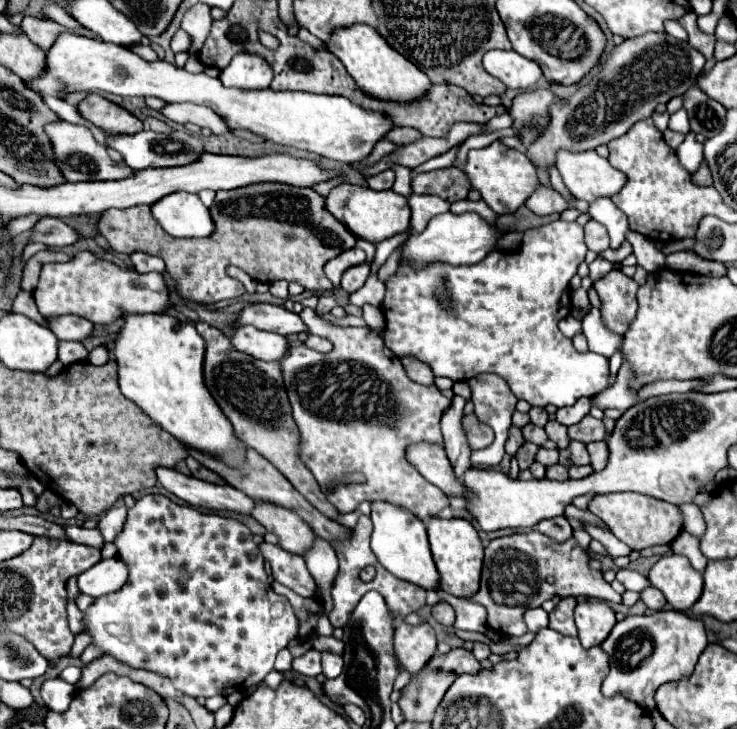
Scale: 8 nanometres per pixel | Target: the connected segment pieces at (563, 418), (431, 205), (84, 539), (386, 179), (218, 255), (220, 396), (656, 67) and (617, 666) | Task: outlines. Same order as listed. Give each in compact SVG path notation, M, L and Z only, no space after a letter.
M583 398L583 400L577 400L571 408L559 408L557 414L555 414L555 418L557 418L557 422L561 422L563 426L573 426L573 424L577 424L585 414L589 414L589 408L591 408L589 400Z
M413 192L407 196L407 202L409 202L409 208L413 212L413 216L411 216L413 232L423 232L423 228L427 226L427 222L433 216L449 210L449 204L439 196L423 196L423 194Z
M65 524L63 532L67 532L67 540L71 540L71 542L85 544L85 546L95 546L95 548L103 546L103 538L101 538L101 534L97 530L89 530L89 528L83 528L83 526L69 526L69 524Z
M385 170L385 172L379 172L375 176L367 176L367 186L371 190L389 190L395 182L395 174L393 170Z
M263 182L263 184L251 184L235 190L219 190L215 194L215 200L209 208L211 218L215 220L215 232L207 238L173 238L167 234L151 216L151 210L143 210L143 206L127 208L127 210L107 210L101 214L97 226L99 232L109 242L111 250L119 254L133 254L133 252L145 252L153 254L165 260L167 274L177 284L177 294L185 300L193 300L199 304L215 304L219 300L239 298L241 296L241 282L227 276L225 268L229 264L239 266L245 270L253 280L257 282L275 282L275 280L287 280L297 282L307 290L333 290L333 284L323 274L323 264L339 252L349 250L355 246L355 236L339 222L331 212L325 208L325 198L319 196L313 188L295 188L289 184L275 184L275 182Z
M197 322L195 326L207 342L203 364L207 388L219 404L219 408L225 412L225 416L231 420L235 436L243 444L265 456L321 514L325 514L331 520L339 518L339 512L331 508L325 492L317 484L315 476L311 476L311 470L307 470L303 460L299 460L301 436L295 420L291 418L291 404L287 400L287 390L283 384L279 362L263 362L231 348L231 340L219 328L213 328L205 322Z
M647 32L637 38L627 38L619 44L601 72L579 92L567 98L567 104L551 106L551 124L529 148L527 156L537 170L555 166L559 150L585 152L623 136L635 122L649 118L657 104L667 104L673 96L681 96L697 80L705 60L683 60L683 42L665 32Z
M657 610L647 616L627 616L613 626L611 636L601 644L611 662L611 670L603 680L603 694L613 696L615 692L623 692L641 708L653 710L655 690L665 682L689 676L705 646L707 632L701 618L679 610Z

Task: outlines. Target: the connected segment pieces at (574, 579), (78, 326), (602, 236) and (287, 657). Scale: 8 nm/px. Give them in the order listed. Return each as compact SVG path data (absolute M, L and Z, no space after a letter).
M537 530L495 538L485 548L481 586L471 600L487 608L487 626L503 636L525 634L523 612L541 606L553 596L593 596L605 602L621 602L621 594L605 582L599 570L591 570L587 562L589 554L581 550L573 538L557 544Z
M59 316L59 318L53 318L49 320L49 328L53 330L53 334L59 338L59 340L85 340L93 334L93 324L85 318L79 318L79 316Z
M589 220L585 224L585 244L589 250L601 254L603 250L609 248L609 234L607 228L603 224L599 224L597 220Z
M285 648L285 650L279 652L279 656L277 656L277 660L275 660L275 670L287 672L287 670L291 670L291 662L293 662L293 656L291 656L289 650Z

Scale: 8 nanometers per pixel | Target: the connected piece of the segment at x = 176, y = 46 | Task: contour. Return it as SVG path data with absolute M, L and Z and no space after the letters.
M177 30L173 34L173 40L171 40L171 48L173 52L183 52L183 50L189 50L189 44L191 44L191 38L185 30Z

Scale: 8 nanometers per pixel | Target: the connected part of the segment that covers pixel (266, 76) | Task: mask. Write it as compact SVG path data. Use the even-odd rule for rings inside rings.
M241 52L237 54L231 64L221 72L219 80L227 88L239 90L265 90L273 80L273 70L269 64L253 54Z

